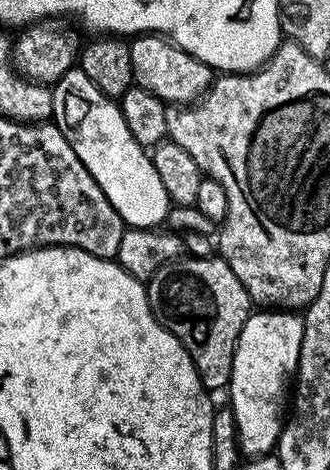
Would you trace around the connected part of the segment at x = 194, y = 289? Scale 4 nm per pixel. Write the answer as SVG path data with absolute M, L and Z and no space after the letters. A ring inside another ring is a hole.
M189 258L171 260L148 279L151 313L187 349L205 390L224 392L231 381L239 333L251 314L251 300L225 259Z

